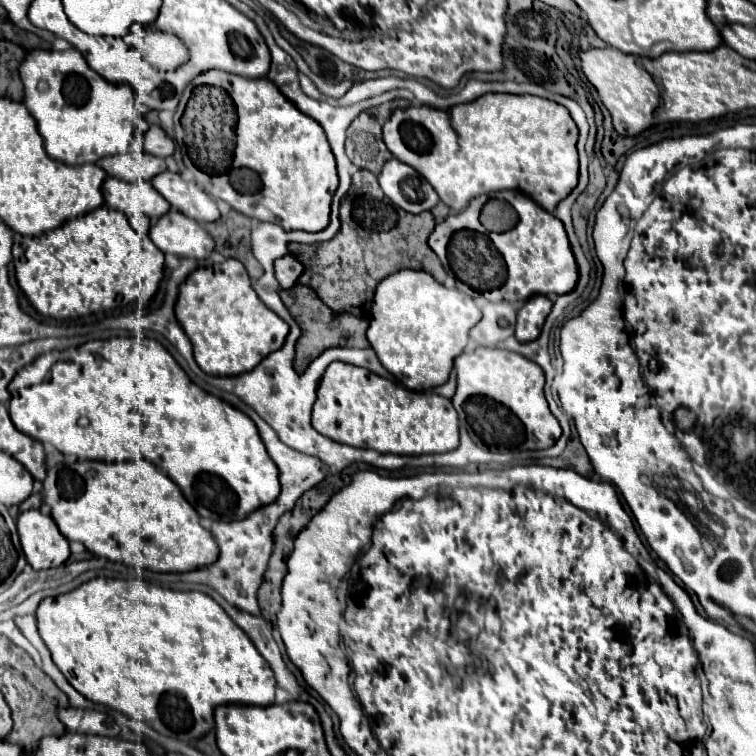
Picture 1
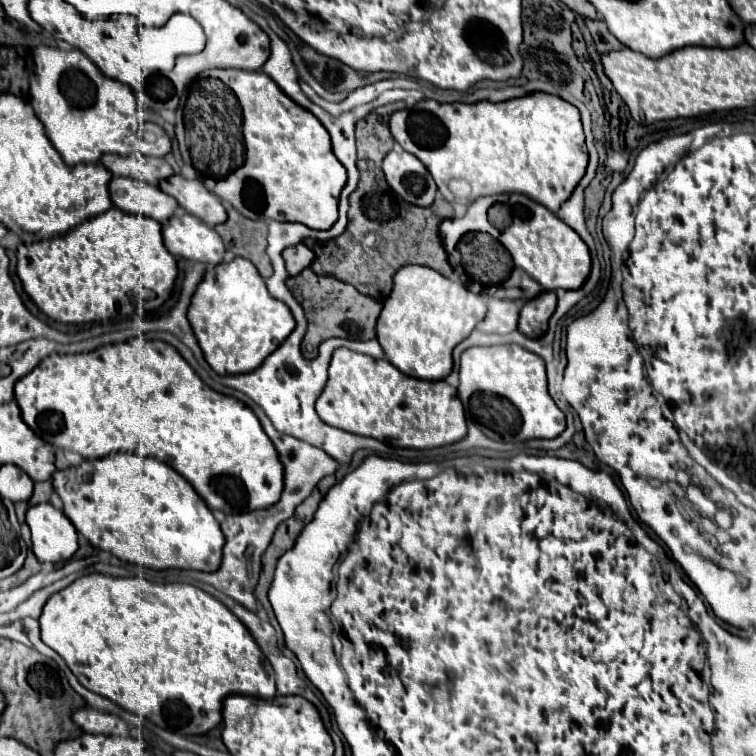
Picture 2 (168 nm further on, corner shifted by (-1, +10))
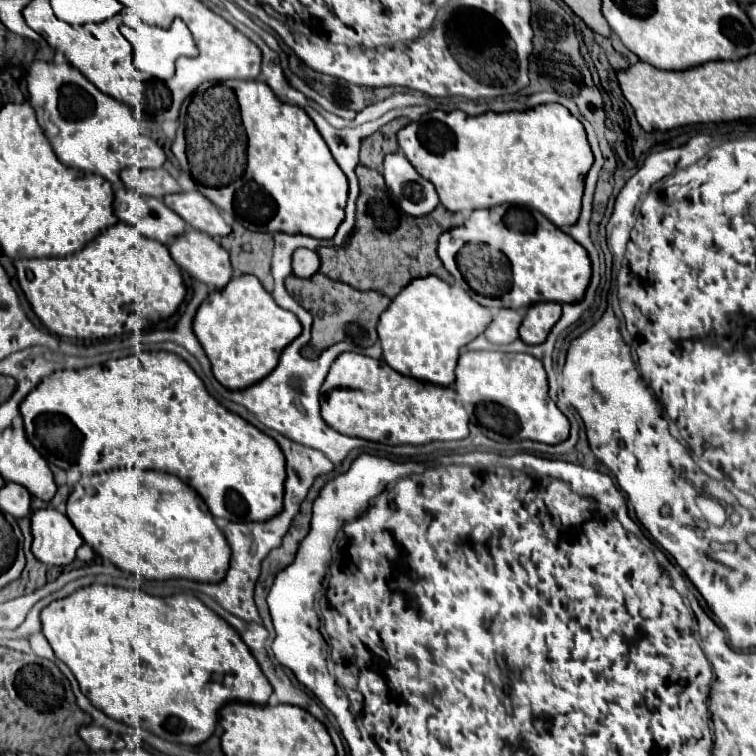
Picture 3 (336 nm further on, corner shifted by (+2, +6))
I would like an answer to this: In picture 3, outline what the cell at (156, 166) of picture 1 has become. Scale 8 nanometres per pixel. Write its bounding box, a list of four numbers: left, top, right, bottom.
[120,168,180,198]

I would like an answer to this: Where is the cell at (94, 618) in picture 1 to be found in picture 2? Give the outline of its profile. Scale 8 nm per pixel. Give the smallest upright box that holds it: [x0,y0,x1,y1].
[39,574,275,736]

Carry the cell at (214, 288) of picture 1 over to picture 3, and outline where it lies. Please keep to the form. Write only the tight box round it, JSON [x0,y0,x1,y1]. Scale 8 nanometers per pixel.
[192,274,302,390]

